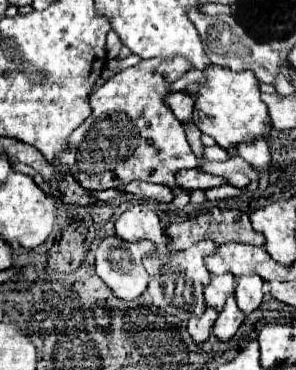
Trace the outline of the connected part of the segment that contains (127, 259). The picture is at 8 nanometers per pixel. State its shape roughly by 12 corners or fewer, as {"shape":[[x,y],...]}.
{"shape":[[103,237],[95,271],[125,301],[149,283],[151,241]]}

